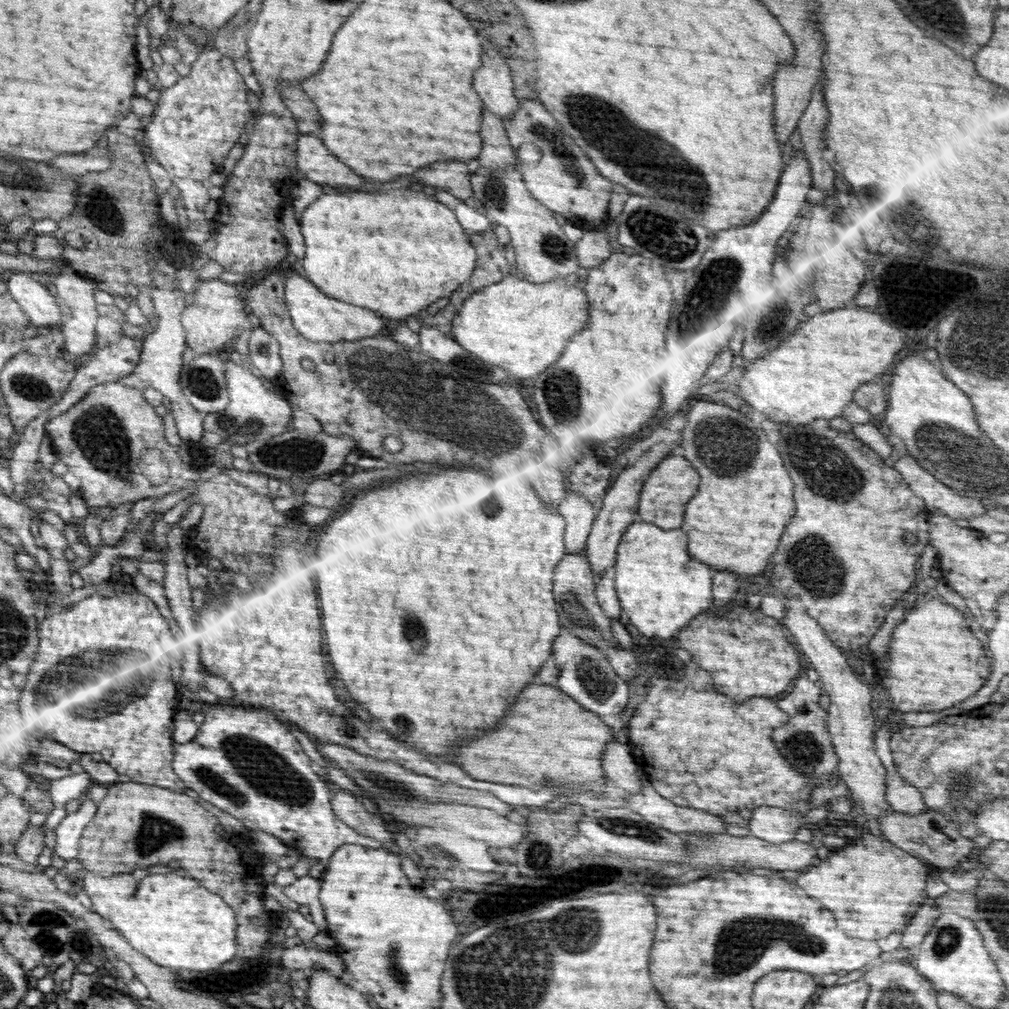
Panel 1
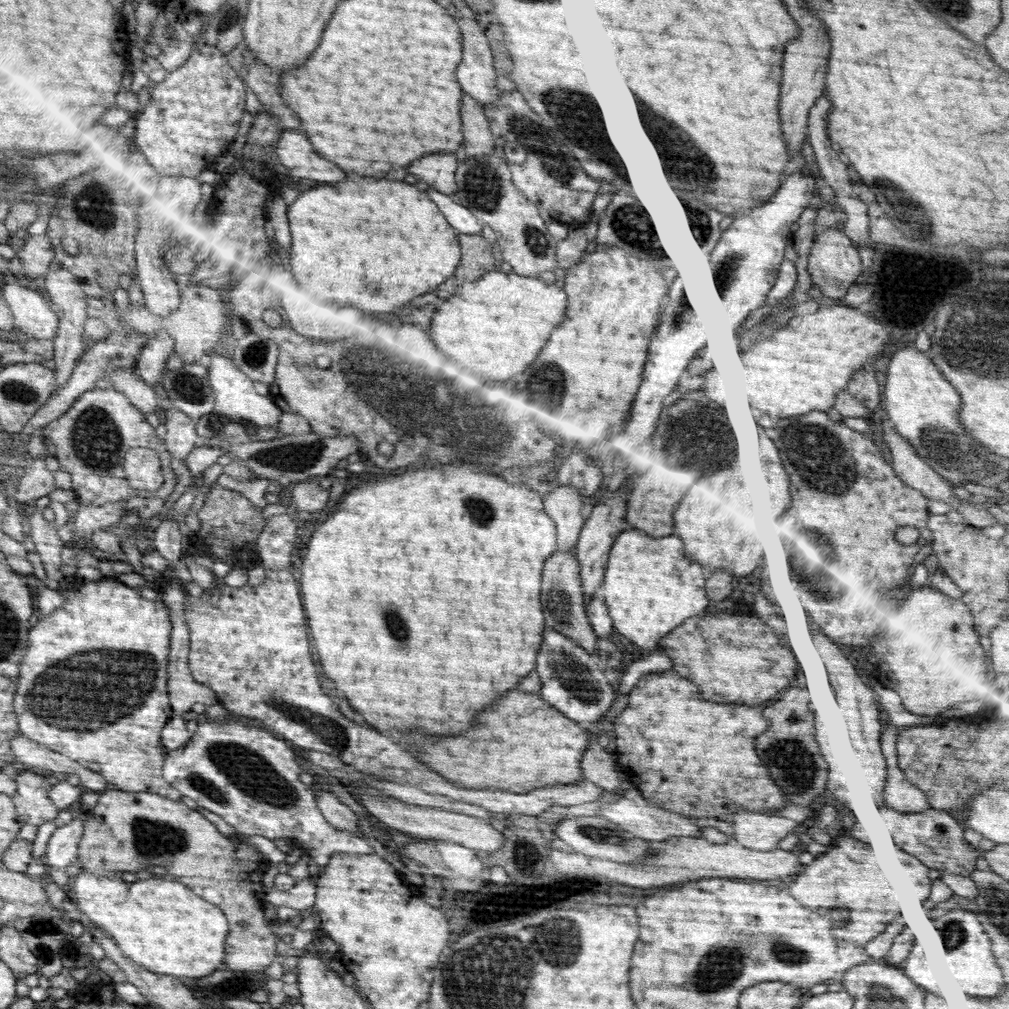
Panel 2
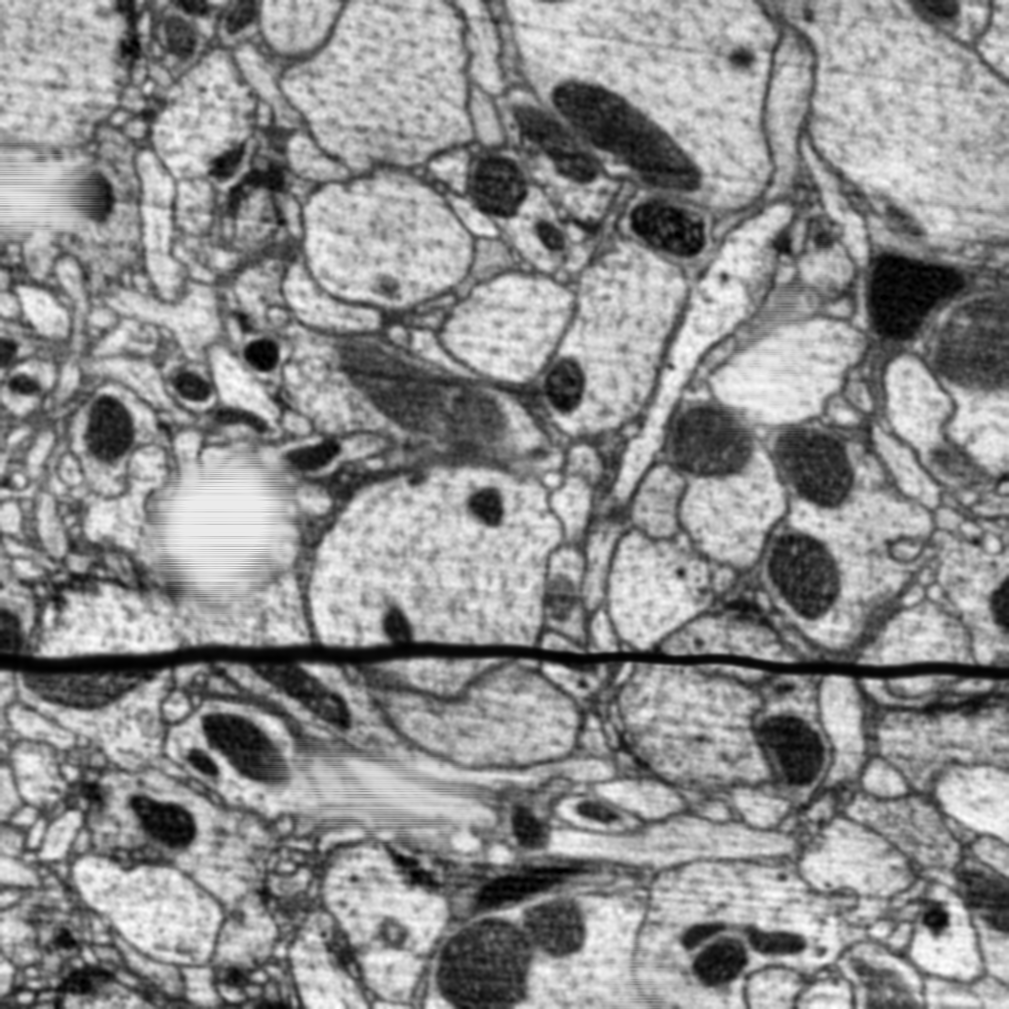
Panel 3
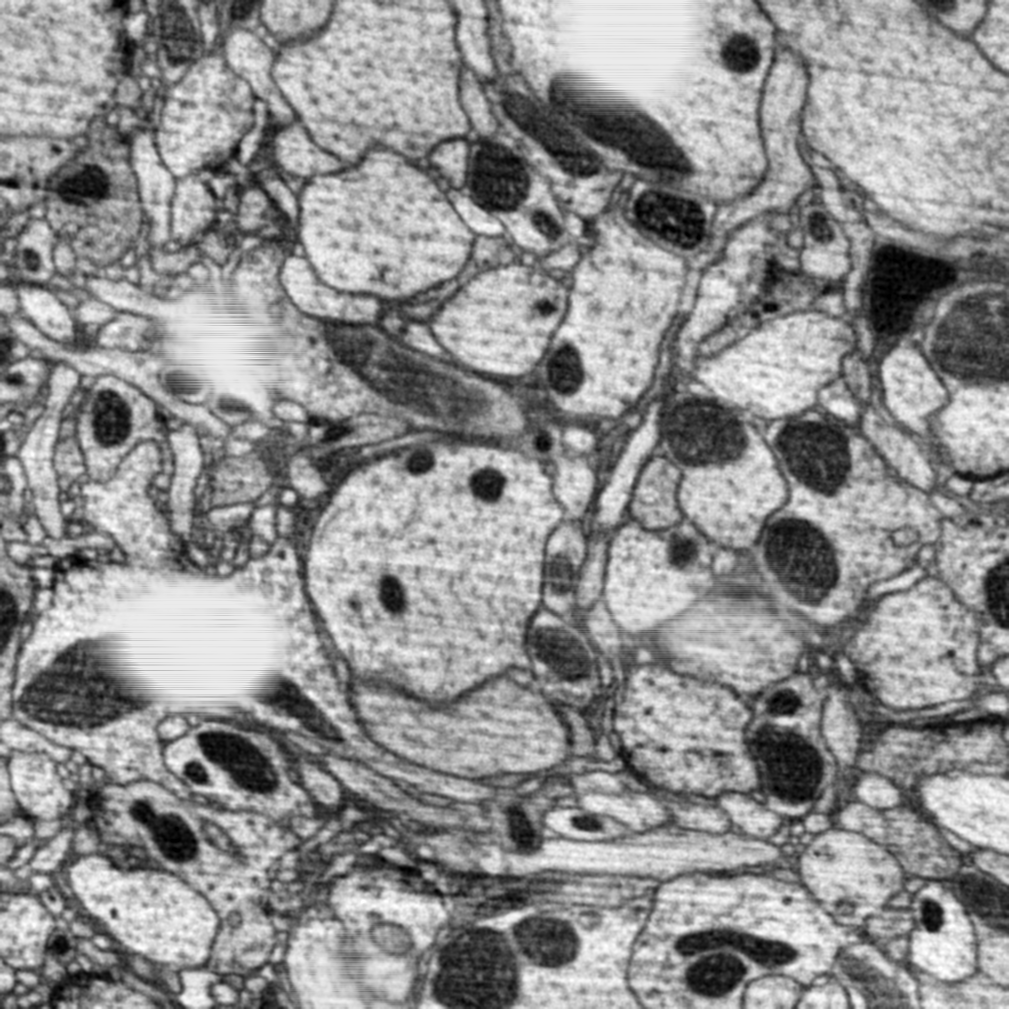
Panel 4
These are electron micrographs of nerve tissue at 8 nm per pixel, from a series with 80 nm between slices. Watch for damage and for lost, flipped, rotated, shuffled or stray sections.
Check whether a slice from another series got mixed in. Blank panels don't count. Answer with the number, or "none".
none

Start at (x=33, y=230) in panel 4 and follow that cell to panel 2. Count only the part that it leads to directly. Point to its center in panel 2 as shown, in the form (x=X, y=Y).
(x=38, y=253)

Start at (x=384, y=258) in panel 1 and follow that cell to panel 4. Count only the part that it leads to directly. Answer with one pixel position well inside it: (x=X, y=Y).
(x=385, y=228)

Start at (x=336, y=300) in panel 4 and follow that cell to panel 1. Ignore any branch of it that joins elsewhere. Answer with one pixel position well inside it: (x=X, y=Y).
(x=318, y=318)

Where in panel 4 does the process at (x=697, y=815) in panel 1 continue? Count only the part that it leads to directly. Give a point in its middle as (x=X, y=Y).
(x=640, y=811)

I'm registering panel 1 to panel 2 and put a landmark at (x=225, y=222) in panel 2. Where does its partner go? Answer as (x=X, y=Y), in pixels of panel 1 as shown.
(x=237, y=223)

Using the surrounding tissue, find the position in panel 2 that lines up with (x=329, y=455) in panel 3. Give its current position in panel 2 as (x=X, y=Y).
(x=320, y=451)

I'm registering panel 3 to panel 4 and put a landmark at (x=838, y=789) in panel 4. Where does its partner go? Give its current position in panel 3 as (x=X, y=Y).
(x=838, y=776)

